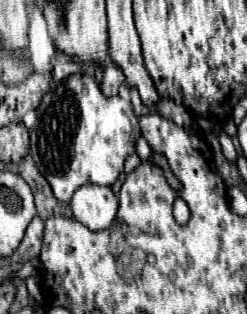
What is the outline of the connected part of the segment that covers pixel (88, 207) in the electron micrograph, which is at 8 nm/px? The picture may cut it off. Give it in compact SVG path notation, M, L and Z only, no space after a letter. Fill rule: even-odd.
M87 184L75 192L71 210L75 220L93 232L99 232L113 224L117 214L117 198L109 186Z

